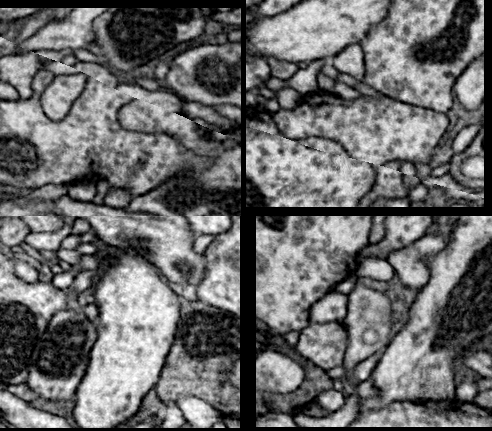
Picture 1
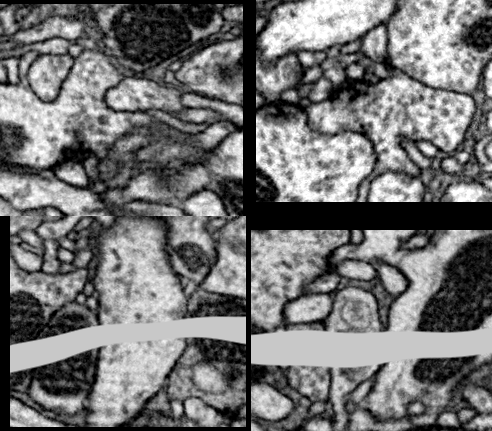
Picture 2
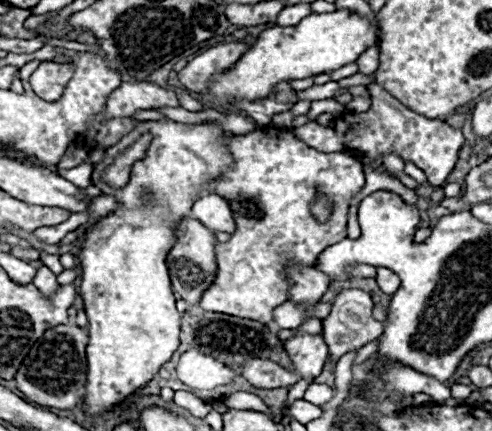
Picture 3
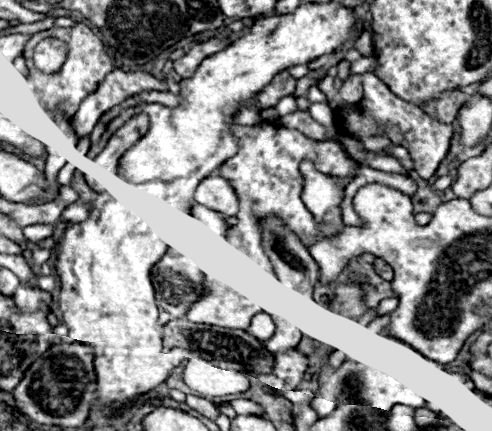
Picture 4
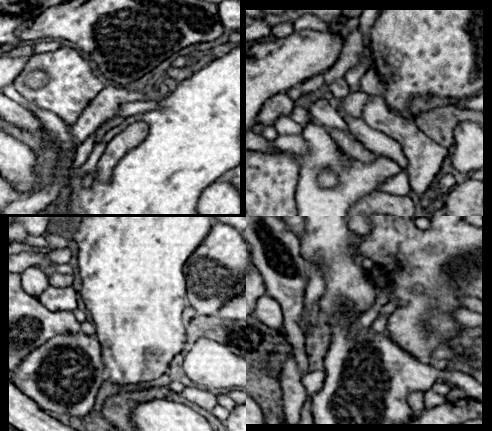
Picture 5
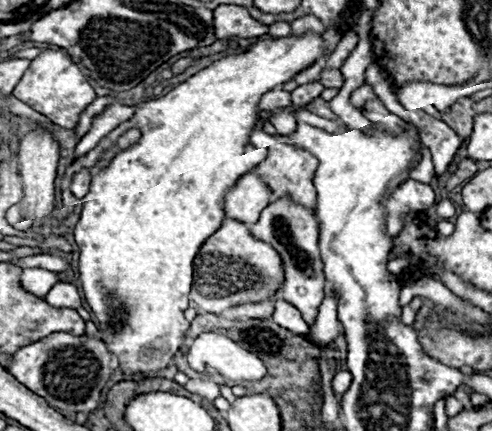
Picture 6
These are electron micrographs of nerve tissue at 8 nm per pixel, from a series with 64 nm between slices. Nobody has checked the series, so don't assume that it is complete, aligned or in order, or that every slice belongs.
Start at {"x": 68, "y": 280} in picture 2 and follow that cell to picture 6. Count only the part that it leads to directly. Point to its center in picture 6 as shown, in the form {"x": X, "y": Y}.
{"x": 12, "y": 318}

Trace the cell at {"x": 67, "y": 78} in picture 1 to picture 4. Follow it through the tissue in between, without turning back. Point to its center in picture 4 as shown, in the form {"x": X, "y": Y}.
{"x": 52, "y": 54}

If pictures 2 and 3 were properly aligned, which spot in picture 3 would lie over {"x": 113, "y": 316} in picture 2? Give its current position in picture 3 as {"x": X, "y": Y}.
{"x": 105, "y": 329}

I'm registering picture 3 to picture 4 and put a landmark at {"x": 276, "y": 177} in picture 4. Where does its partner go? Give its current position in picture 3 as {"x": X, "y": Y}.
{"x": 281, "y": 188}

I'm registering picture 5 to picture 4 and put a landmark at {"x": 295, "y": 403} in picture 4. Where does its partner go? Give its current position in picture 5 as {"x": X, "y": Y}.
{"x": 281, "y": 382}

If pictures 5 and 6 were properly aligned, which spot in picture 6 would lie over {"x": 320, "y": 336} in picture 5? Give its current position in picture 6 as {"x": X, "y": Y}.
{"x": 342, "y": 340}

